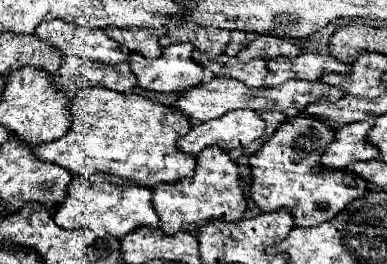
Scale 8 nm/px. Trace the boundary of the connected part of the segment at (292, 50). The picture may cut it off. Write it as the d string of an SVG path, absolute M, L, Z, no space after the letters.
M260 34L254 42L250 42L240 54L238 58L242 62L248 62L248 60L254 60L254 58L276 58L280 54L288 56L288 58L294 58L302 52L302 48L290 40L290 38L280 38L280 36L272 36L272 34Z

